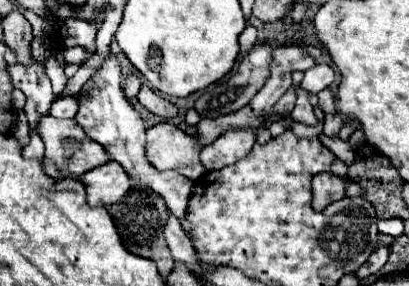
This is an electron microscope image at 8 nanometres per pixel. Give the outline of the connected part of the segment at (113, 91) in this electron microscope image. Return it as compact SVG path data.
M112 54L104 60L100 70L86 82L82 96L78 96L78 104L80 104L80 108L78 108L78 114L76 114L76 122L84 128L88 138L102 144L106 148L108 156L118 160L126 168L128 176L134 180L134 184L158 192L166 200L172 214L178 220L184 220L188 198L190 198L194 182L190 178L178 174L178 172L154 170L152 164L146 160L146 154L144 154L146 128L142 124L140 114L132 108L132 104L126 100L126 96L122 92L120 64L116 62L116 58Z

